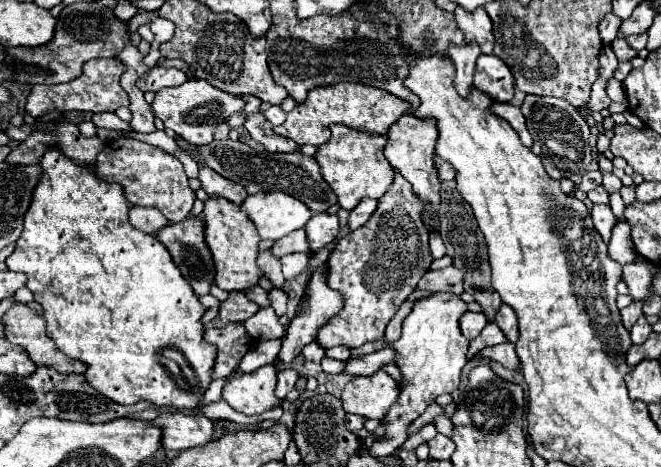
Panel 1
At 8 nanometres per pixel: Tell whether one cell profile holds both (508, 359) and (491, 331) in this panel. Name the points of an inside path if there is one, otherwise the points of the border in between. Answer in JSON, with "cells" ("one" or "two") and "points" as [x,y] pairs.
{"cells":"two","points":[[475,359],[475,356],[480,351],[483,351],[488,347],[492,347],[492,345],[499,345],[506,342]]}

